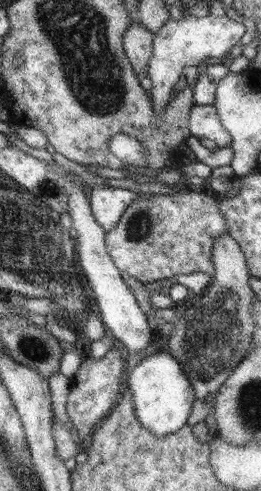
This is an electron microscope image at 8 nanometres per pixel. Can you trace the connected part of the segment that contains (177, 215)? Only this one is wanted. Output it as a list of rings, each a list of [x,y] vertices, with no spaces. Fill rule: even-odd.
[[[149,187],[138,195],[139,199],[126,209],[117,226],[105,233],[106,249],[116,267],[144,284],[194,271],[202,271],[212,276],[212,246],[229,231],[226,219],[219,209],[219,197],[210,197],[197,189],[191,193],[184,191],[178,195],[159,195],[154,188]]]

